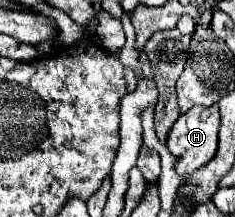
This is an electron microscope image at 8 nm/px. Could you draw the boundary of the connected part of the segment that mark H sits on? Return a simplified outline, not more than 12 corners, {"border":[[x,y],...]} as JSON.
{"border":[[193,107],[167,137],[187,177],[217,153],[219,107]]}

